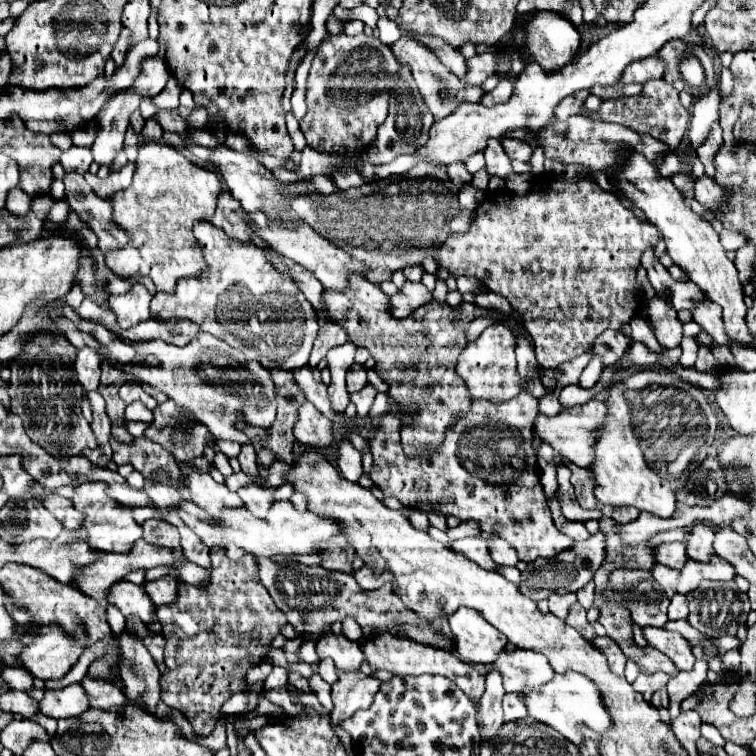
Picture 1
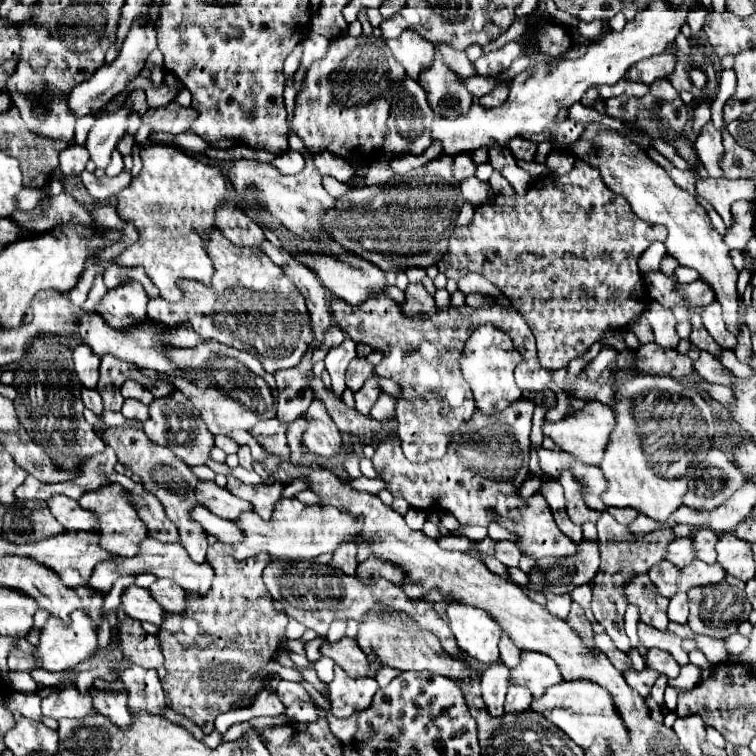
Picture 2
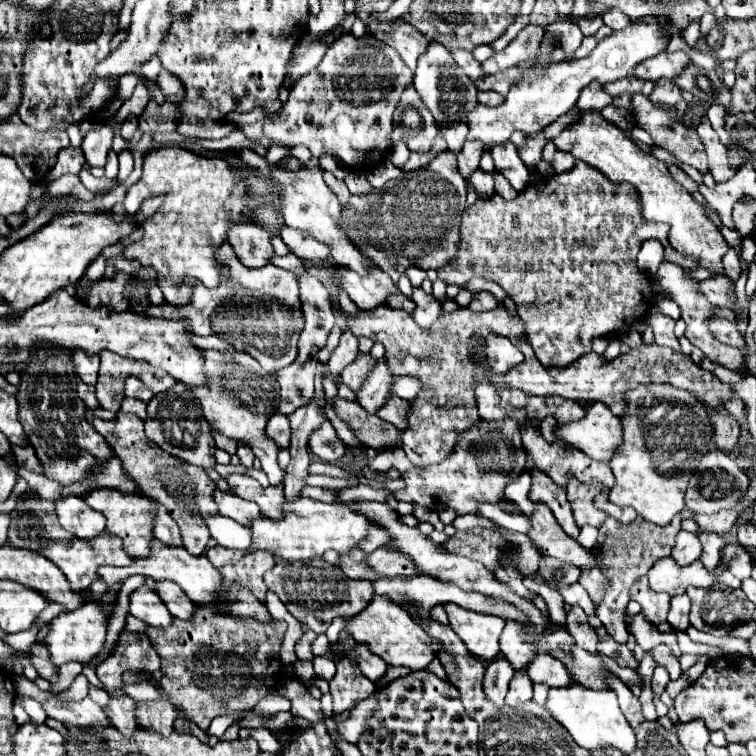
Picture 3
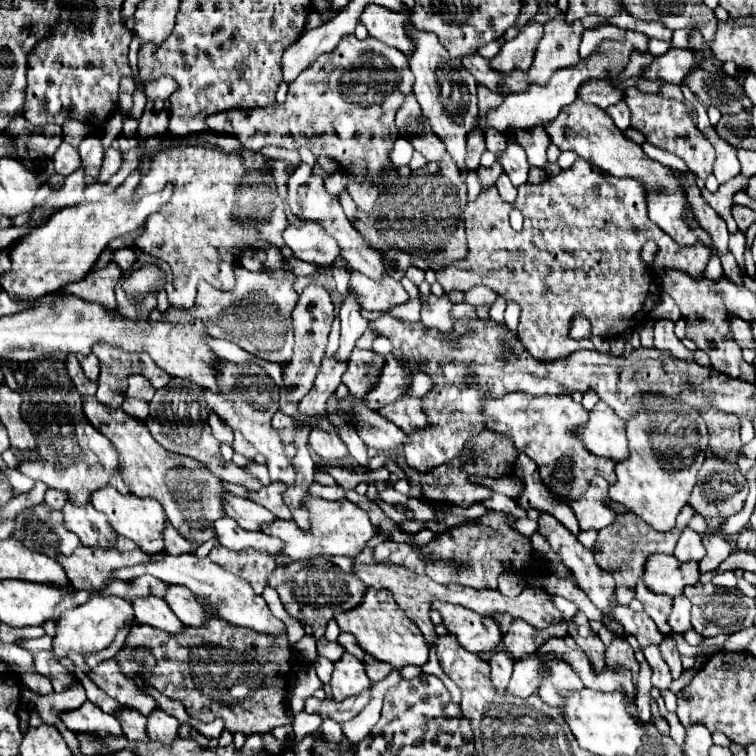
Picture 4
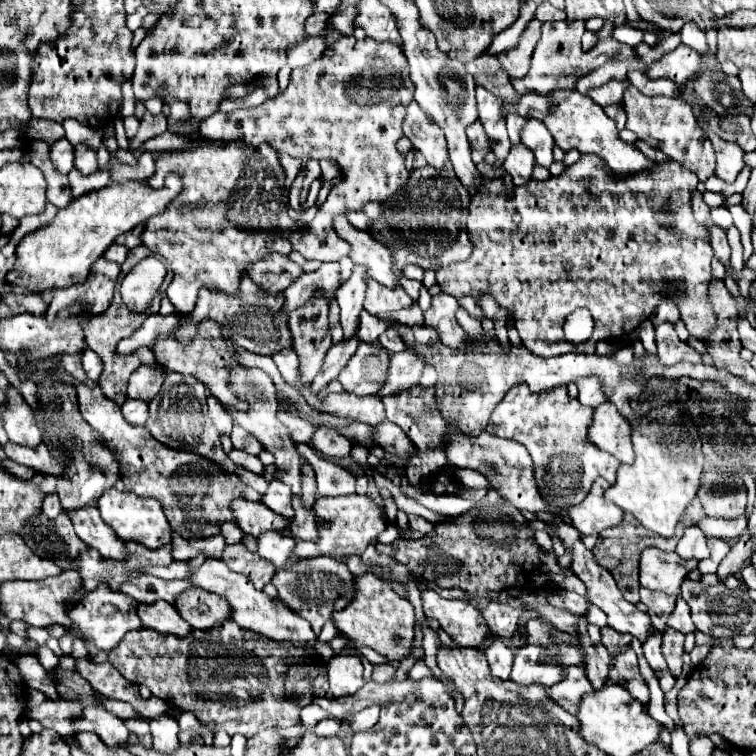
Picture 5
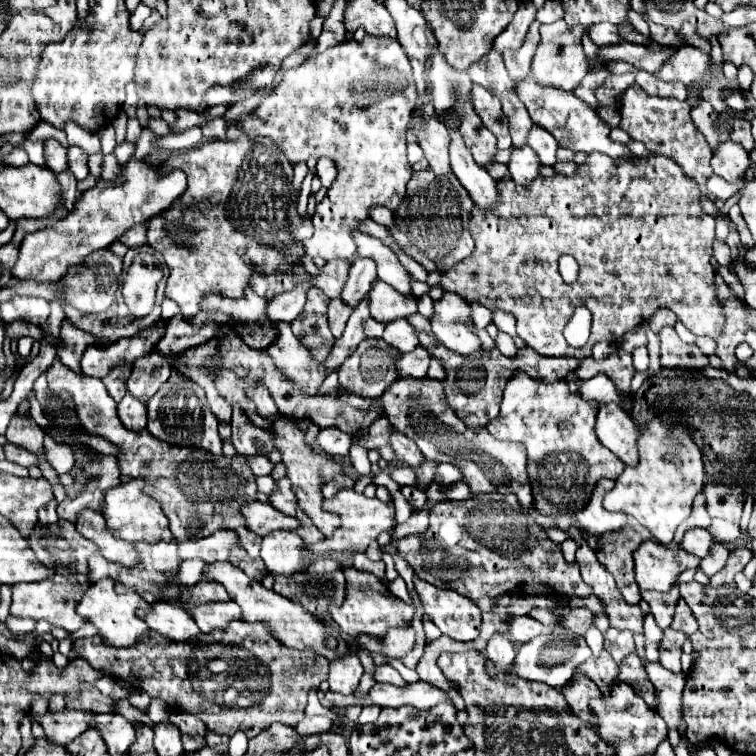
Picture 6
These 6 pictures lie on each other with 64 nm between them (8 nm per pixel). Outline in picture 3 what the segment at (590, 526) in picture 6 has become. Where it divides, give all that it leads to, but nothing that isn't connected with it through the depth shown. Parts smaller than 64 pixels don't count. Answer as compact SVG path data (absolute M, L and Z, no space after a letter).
M600 482L568 484L566 494L568 494L568 502L572 506L572 512L574 512L578 526L590 524L590 526L598 528L598 524L602 524L608 518L606 512L602 512L594 506L594 496L604 492L604 490L606 490L606 486L602 486Z

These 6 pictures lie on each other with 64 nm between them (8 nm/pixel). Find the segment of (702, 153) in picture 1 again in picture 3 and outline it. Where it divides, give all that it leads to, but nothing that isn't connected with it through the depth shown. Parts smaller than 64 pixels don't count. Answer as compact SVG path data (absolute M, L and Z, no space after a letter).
M704 116L698 124L698 134L706 146L706 152L708 152L708 164L710 164L710 174L714 176L716 182L726 182L730 180L736 170L730 166L730 160L728 160L728 148L720 142L716 130L710 126L708 118Z

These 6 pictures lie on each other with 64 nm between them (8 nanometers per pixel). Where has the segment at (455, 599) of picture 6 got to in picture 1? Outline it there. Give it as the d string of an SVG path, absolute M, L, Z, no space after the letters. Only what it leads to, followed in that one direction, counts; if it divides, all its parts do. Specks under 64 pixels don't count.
M458 608L448 616L456 640L456 650L464 662L492 664L508 640L484 616L470 608Z

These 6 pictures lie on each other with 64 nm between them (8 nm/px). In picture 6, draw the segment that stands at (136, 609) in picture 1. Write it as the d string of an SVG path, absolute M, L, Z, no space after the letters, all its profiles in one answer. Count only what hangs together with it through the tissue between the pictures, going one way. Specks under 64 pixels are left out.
M166 602L152 604L152 612L148 612L144 620L148 620L148 626L152 630L156 630L158 634L174 642L188 642L202 634L194 618L188 612L184 612L184 608L178 608Z

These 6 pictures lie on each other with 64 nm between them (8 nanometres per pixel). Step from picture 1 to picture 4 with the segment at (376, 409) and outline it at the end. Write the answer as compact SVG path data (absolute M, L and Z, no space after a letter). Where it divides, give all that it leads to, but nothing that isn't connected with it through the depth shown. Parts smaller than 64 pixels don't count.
M402 396L396 402L380 408L380 414L402 428L406 434L414 434L414 430L426 430L428 422L422 414L422 398L418 396Z

